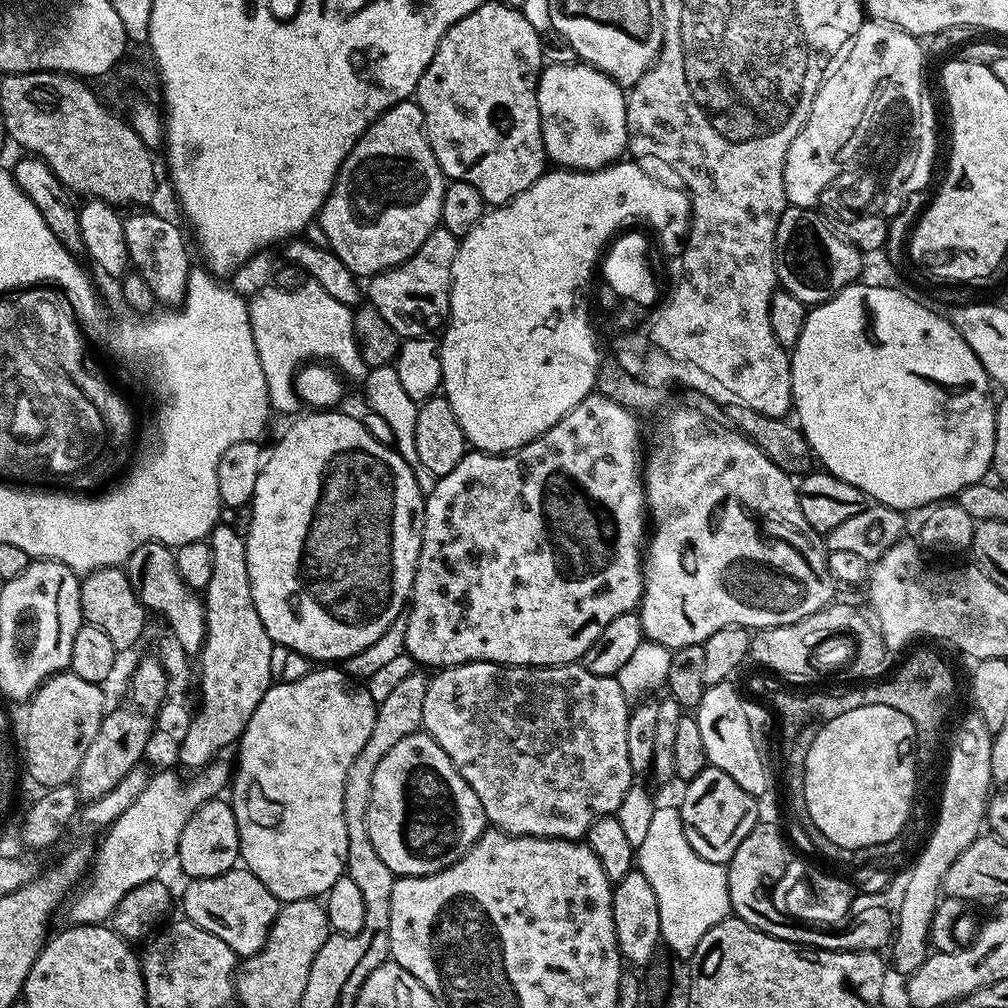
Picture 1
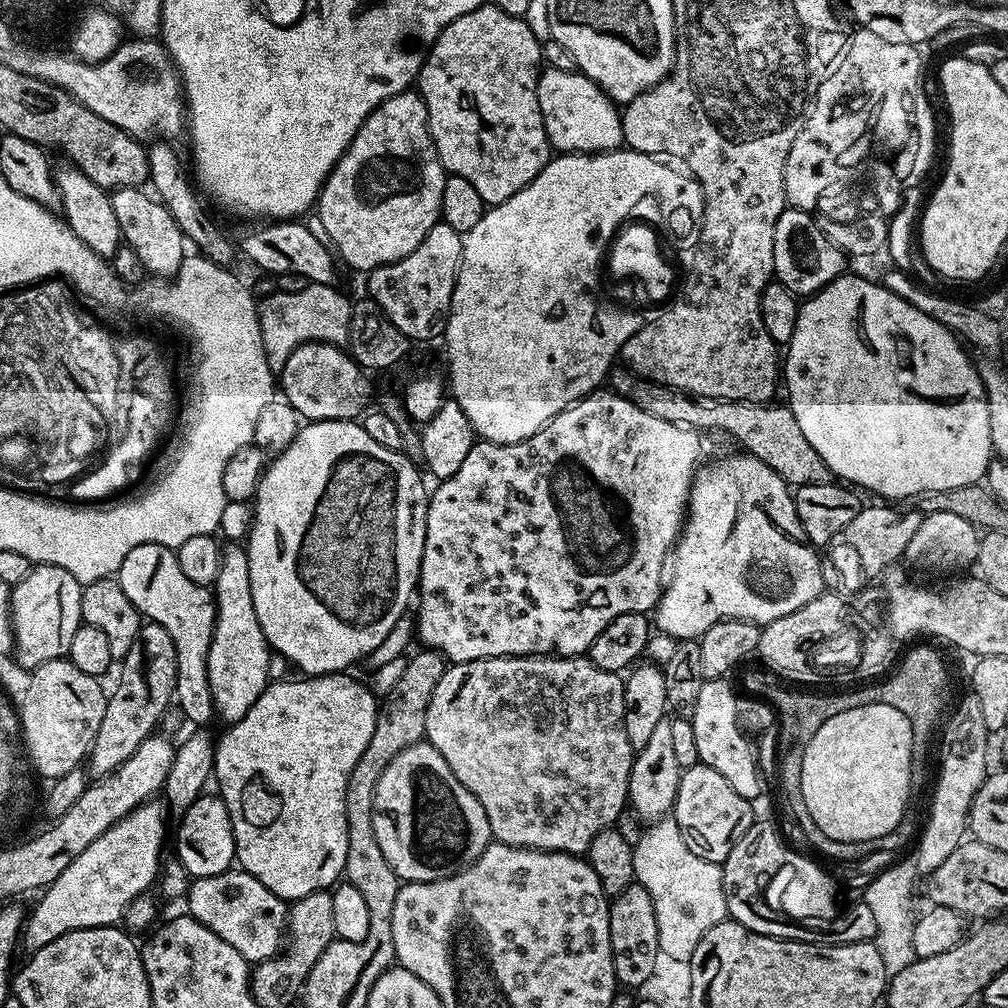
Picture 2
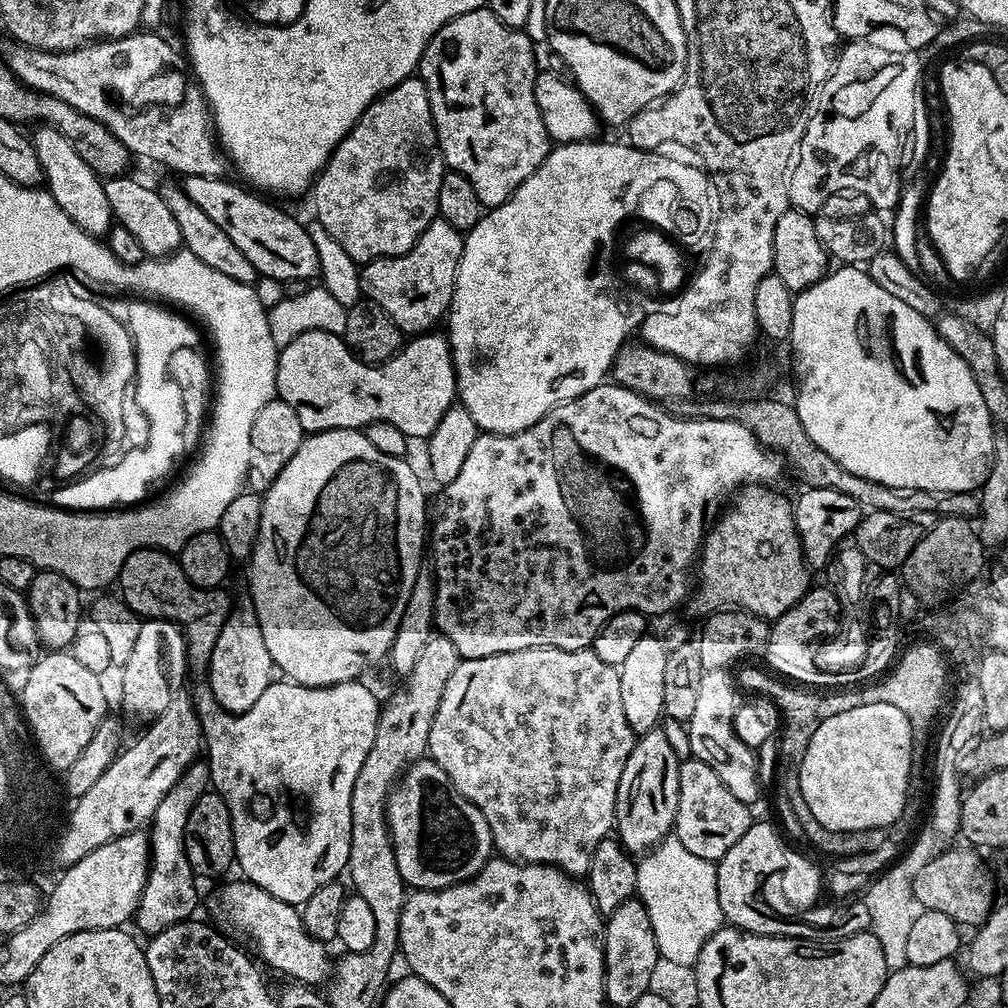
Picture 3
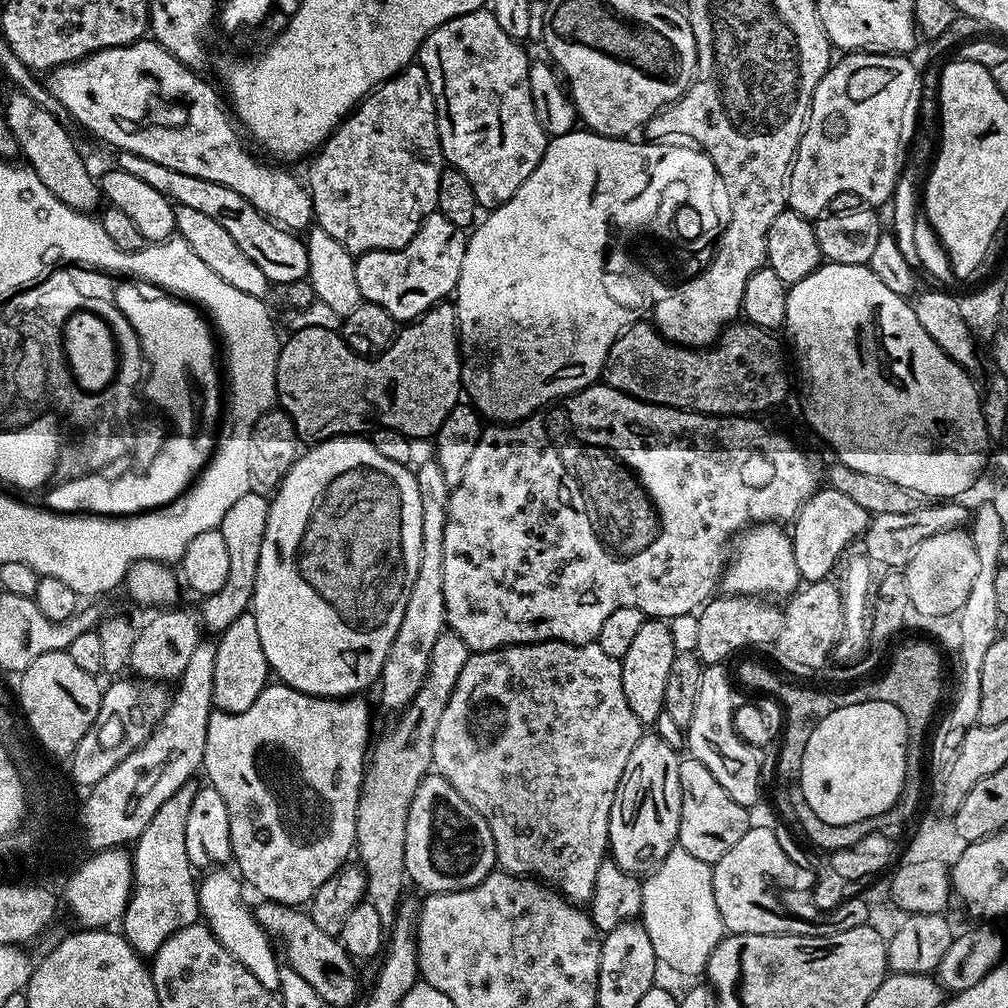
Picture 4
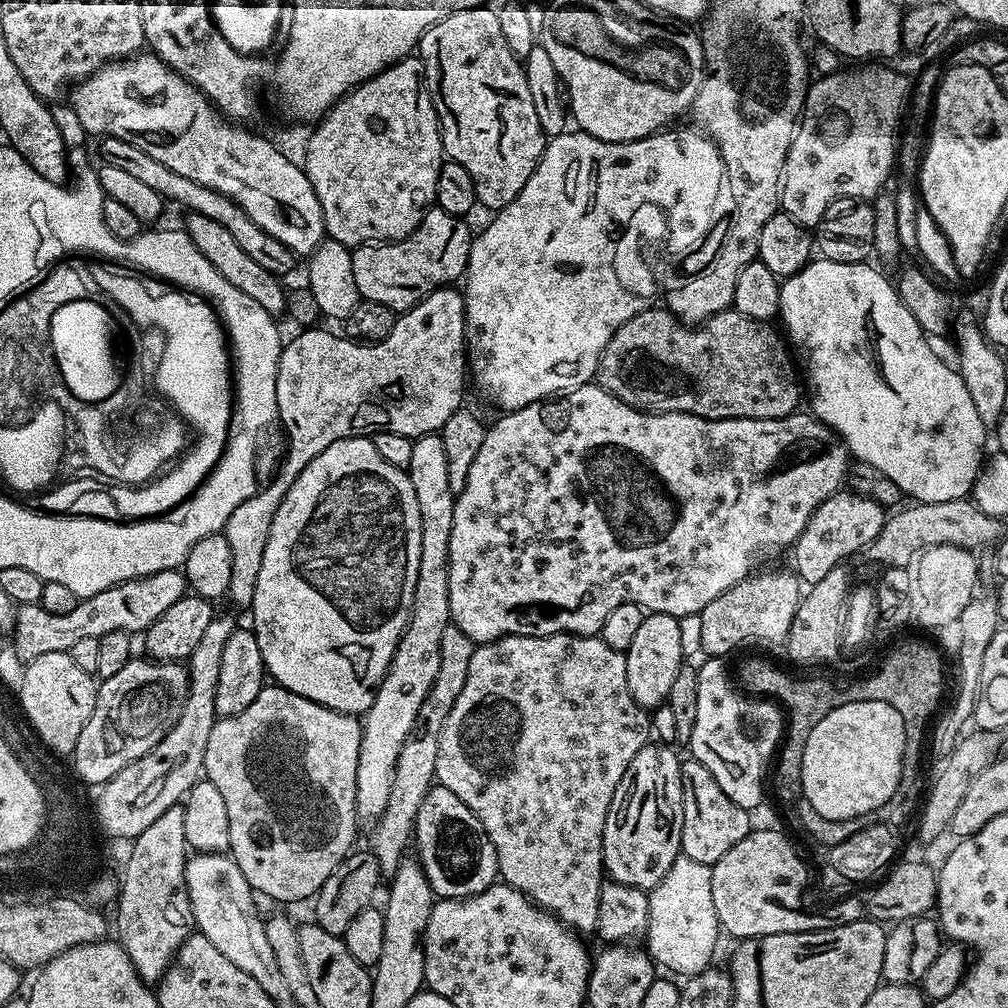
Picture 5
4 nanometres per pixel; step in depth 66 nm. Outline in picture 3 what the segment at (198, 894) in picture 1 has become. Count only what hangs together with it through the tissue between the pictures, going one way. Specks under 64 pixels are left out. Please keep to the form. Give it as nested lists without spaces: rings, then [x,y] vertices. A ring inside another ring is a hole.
[[[237,878],[226,881],[213,894],[208,908],[212,911],[211,919],[217,925],[225,924],[220,926],[225,929],[233,928],[234,931],[249,936],[260,951],[259,959],[264,959],[274,971],[292,976],[288,978],[309,986],[323,985],[331,977],[334,960],[333,957],[328,957],[329,945],[309,934],[301,909],[297,905],[282,902],[282,898],[274,898],[274,894],[262,890],[262,886]]]

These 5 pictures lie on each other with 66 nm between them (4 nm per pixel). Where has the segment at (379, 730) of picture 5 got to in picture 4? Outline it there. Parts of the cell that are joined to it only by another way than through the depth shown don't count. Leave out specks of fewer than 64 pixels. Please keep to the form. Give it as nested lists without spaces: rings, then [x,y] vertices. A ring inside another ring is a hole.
[[[435,458],[418,464],[414,468],[418,494],[422,498],[422,550],[418,558],[418,574],[410,590],[410,599],[406,602],[406,614],[402,614],[402,626],[398,626],[398,634],[394,634],[394,642],[386,654],[378,681],[380,704],[391,714],[403,710],[418,690],[422,690],[422,682],[430,666],[430,650],[434,650],[438,634],[446,630],[446,597],[442,595],[442,538],[446,535],[450,489],[446,486],[446,477],[442,475],[442,466],[438,466]]]

